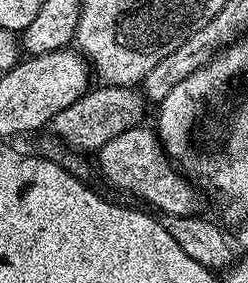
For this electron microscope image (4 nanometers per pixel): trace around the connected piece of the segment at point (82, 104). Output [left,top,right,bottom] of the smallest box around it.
[51,84,147,153]

